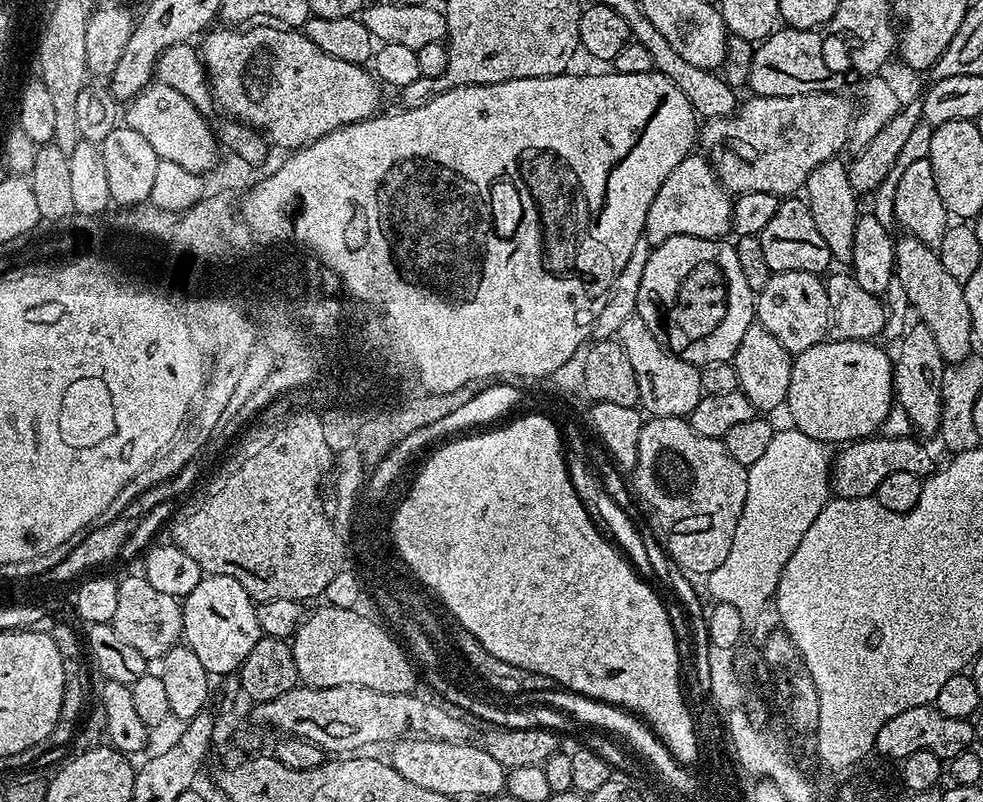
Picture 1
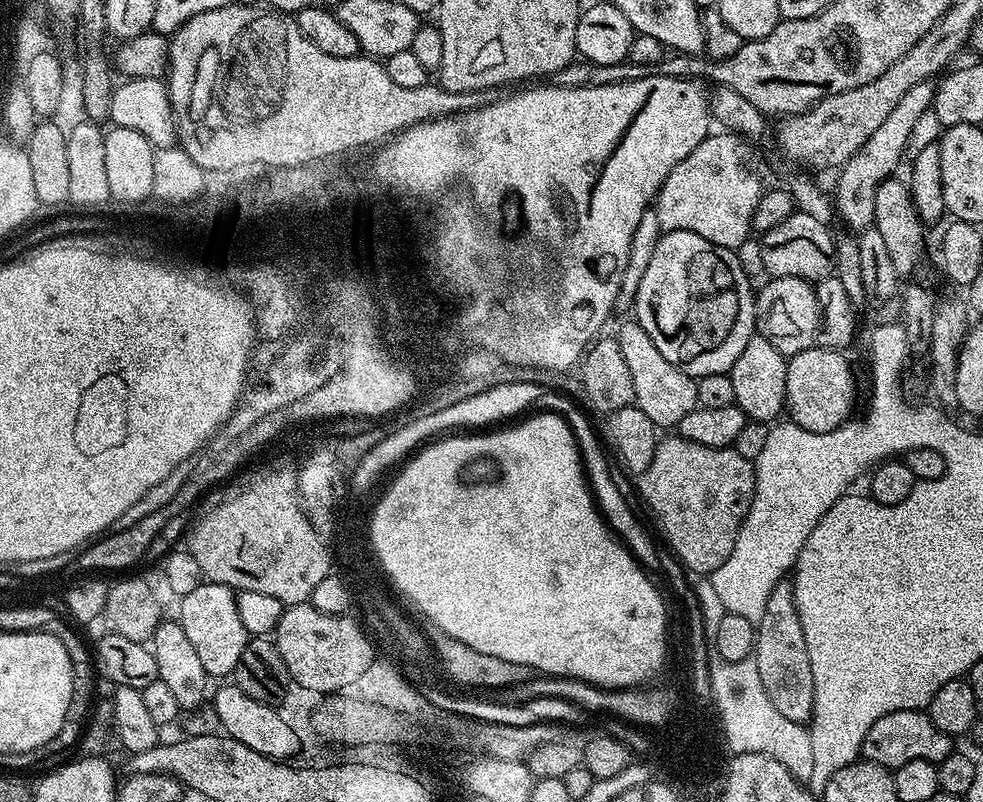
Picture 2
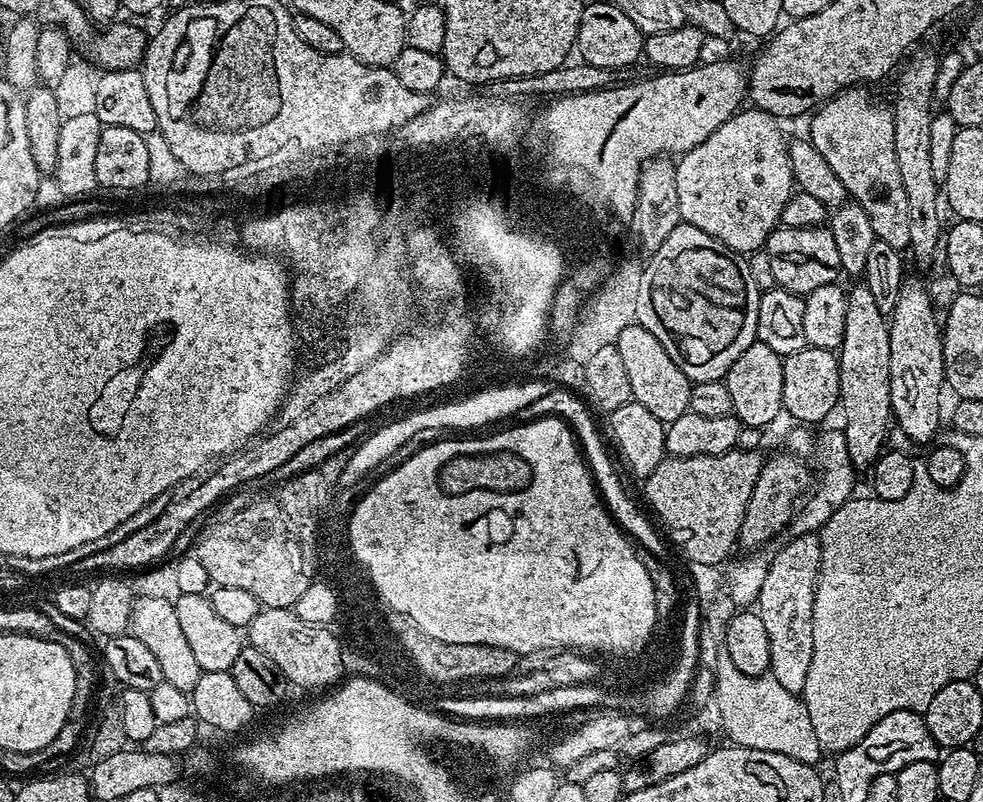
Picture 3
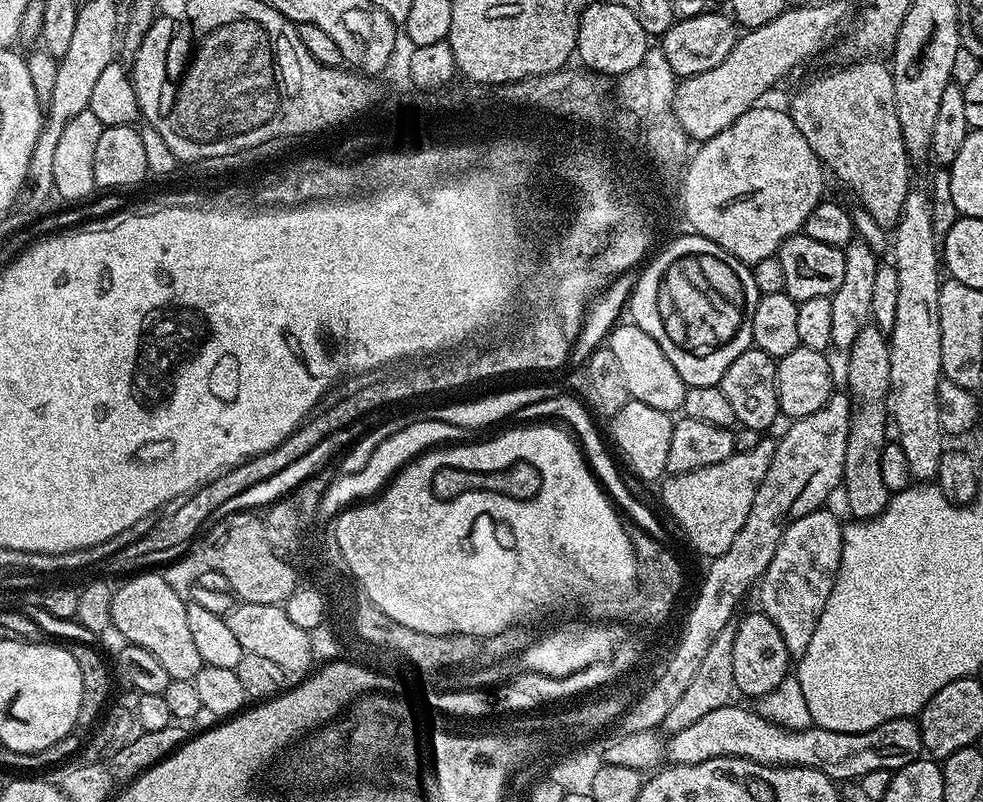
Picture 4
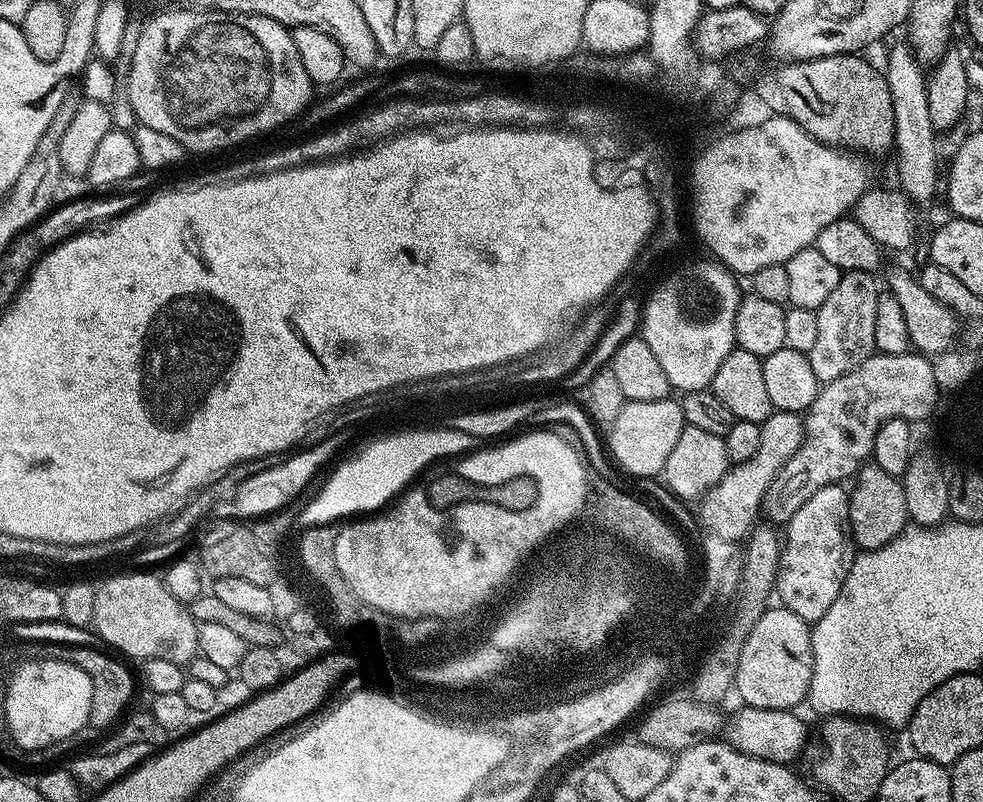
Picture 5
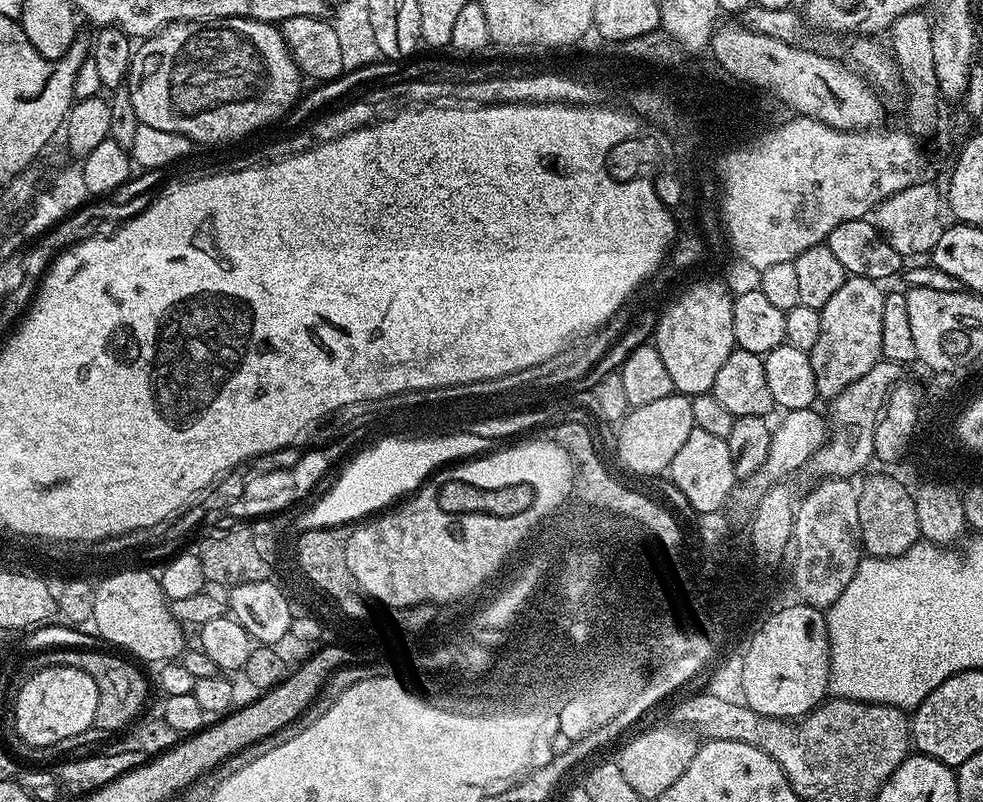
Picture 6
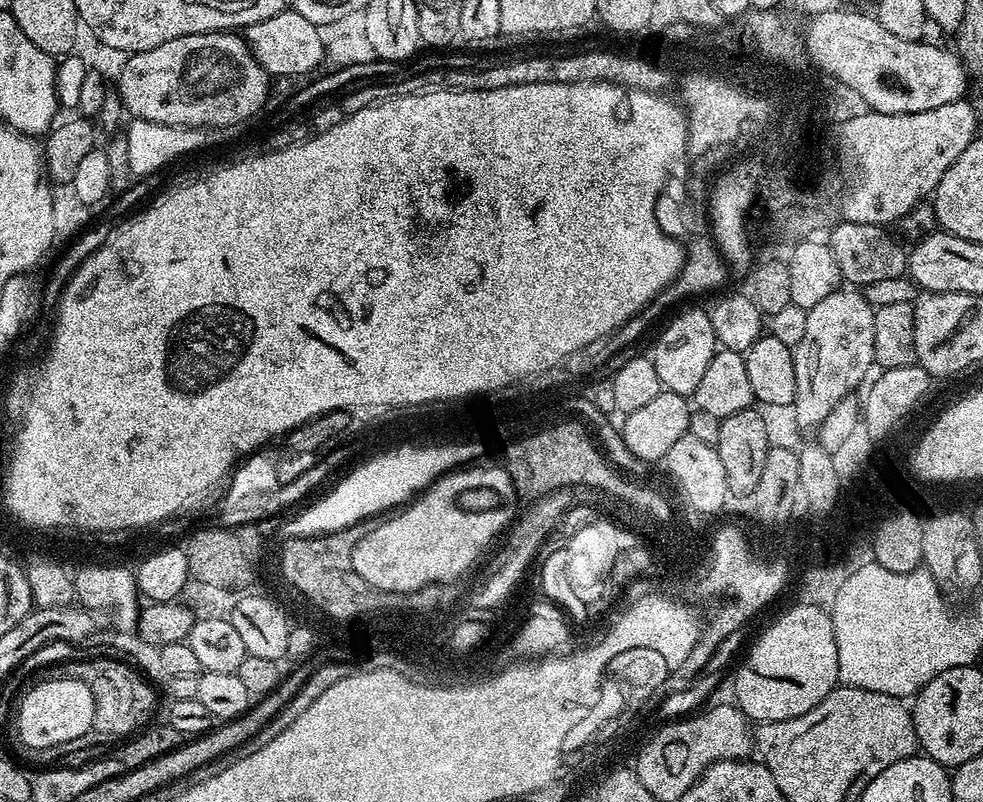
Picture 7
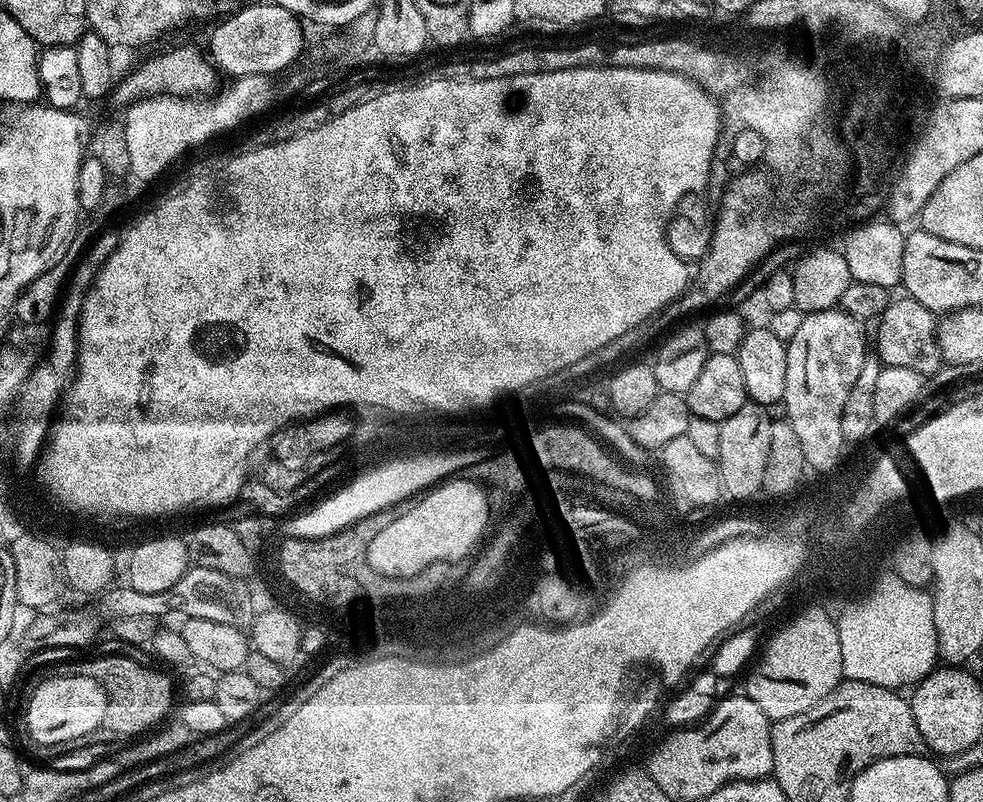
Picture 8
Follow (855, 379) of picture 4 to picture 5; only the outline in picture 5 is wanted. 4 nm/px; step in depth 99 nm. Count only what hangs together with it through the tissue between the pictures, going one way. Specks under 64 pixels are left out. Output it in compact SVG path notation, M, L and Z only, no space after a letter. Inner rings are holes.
M868 460L861 465L859 471L853 477L852 483L854 483L852 488L850 486L848 490L848 504L849 524L851 524L854 543L862 550L880 548L896 537L908 524L909 514L907 512L905 489L901 479L892 474L887 474L886 470L878 467L875 461Z

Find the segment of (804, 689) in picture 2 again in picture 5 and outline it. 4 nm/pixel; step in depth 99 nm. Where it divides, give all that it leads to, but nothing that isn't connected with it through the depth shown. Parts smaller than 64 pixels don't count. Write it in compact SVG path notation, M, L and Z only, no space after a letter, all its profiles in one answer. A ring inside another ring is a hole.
M840 484L823 487L784 526L775 583L777 601L803 621L815 624L834 604L855 557L847 491Z

